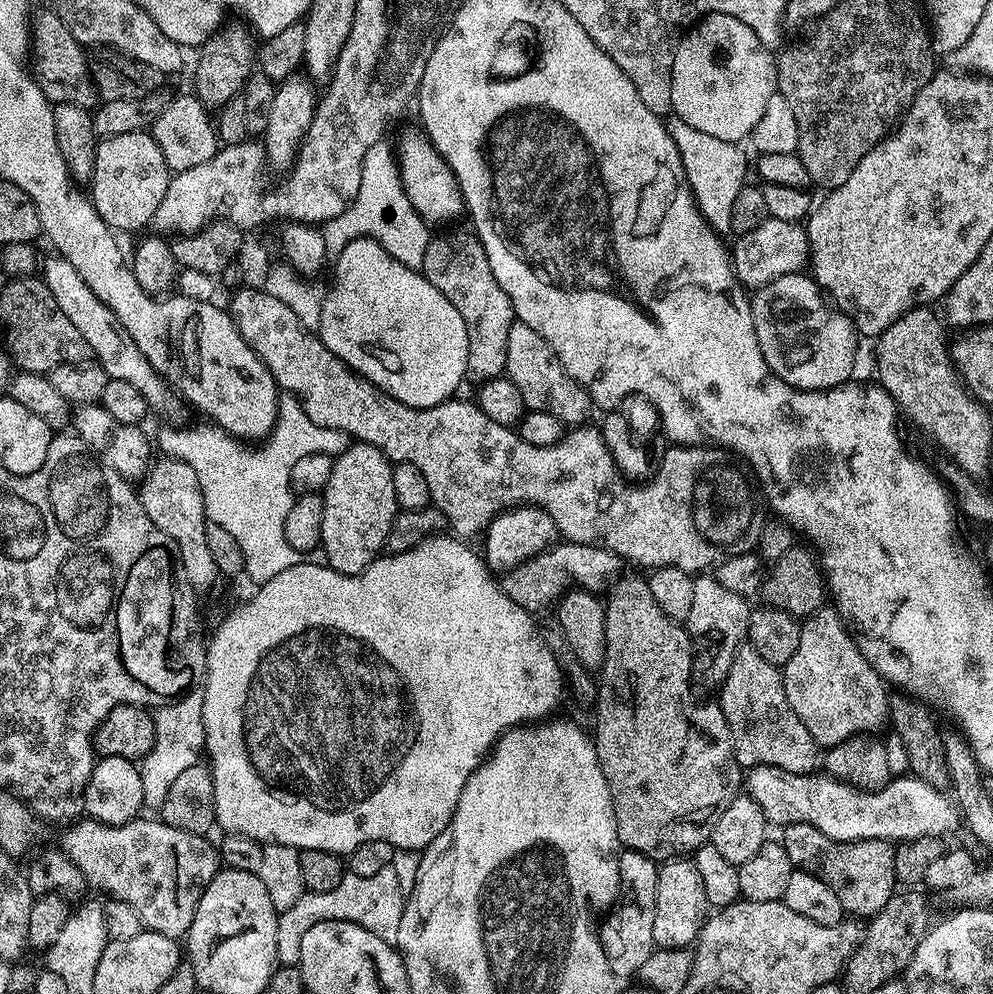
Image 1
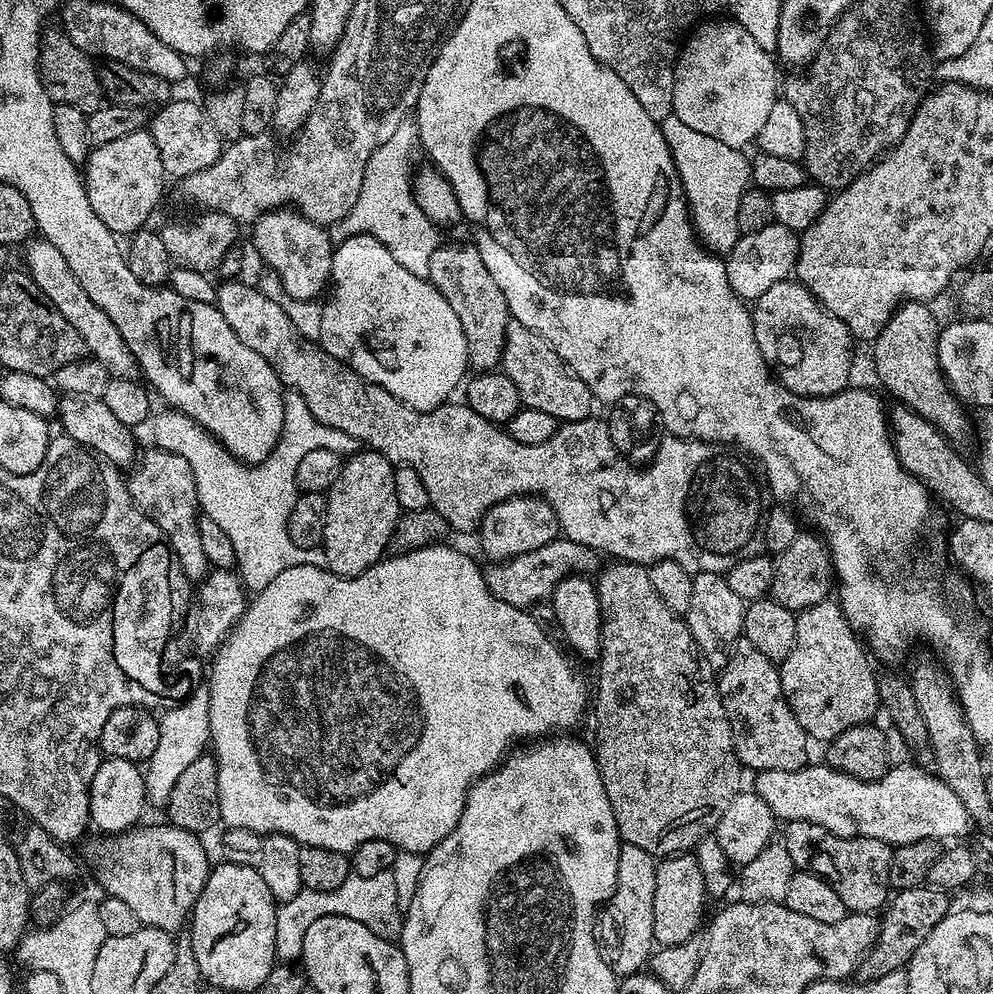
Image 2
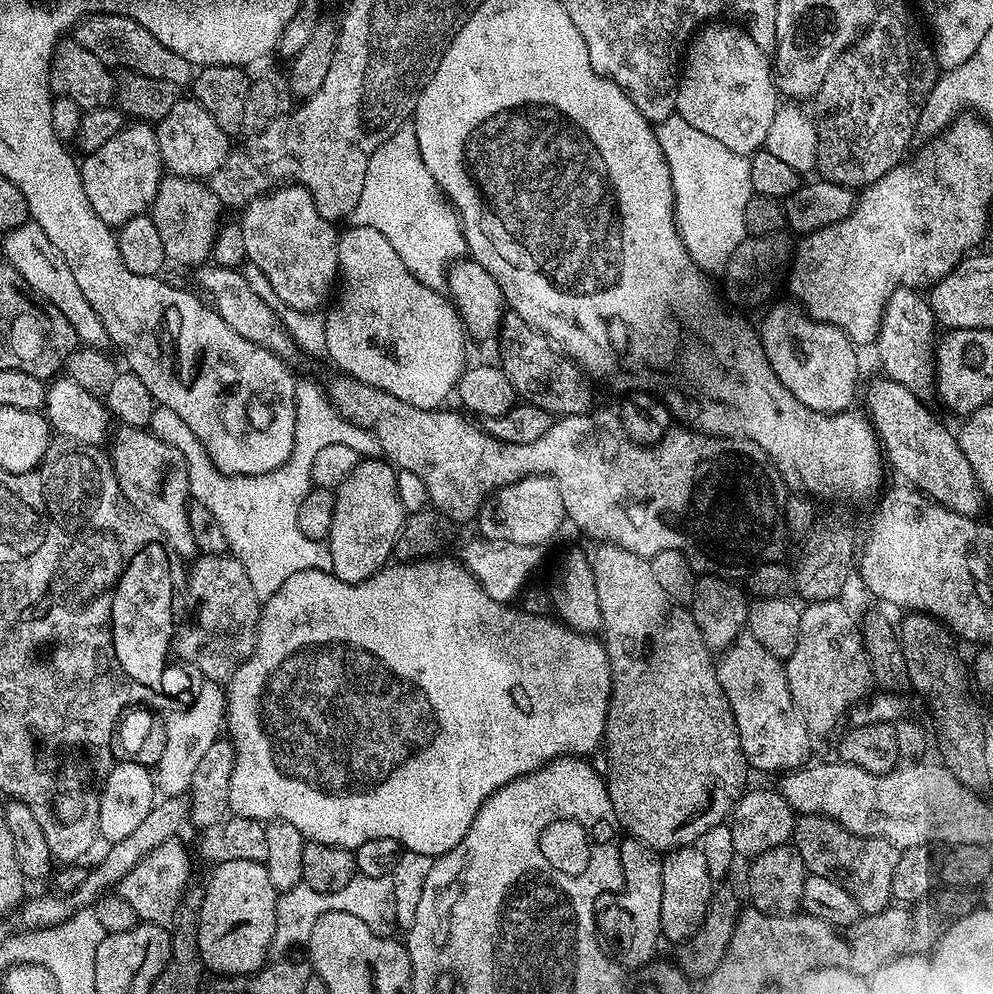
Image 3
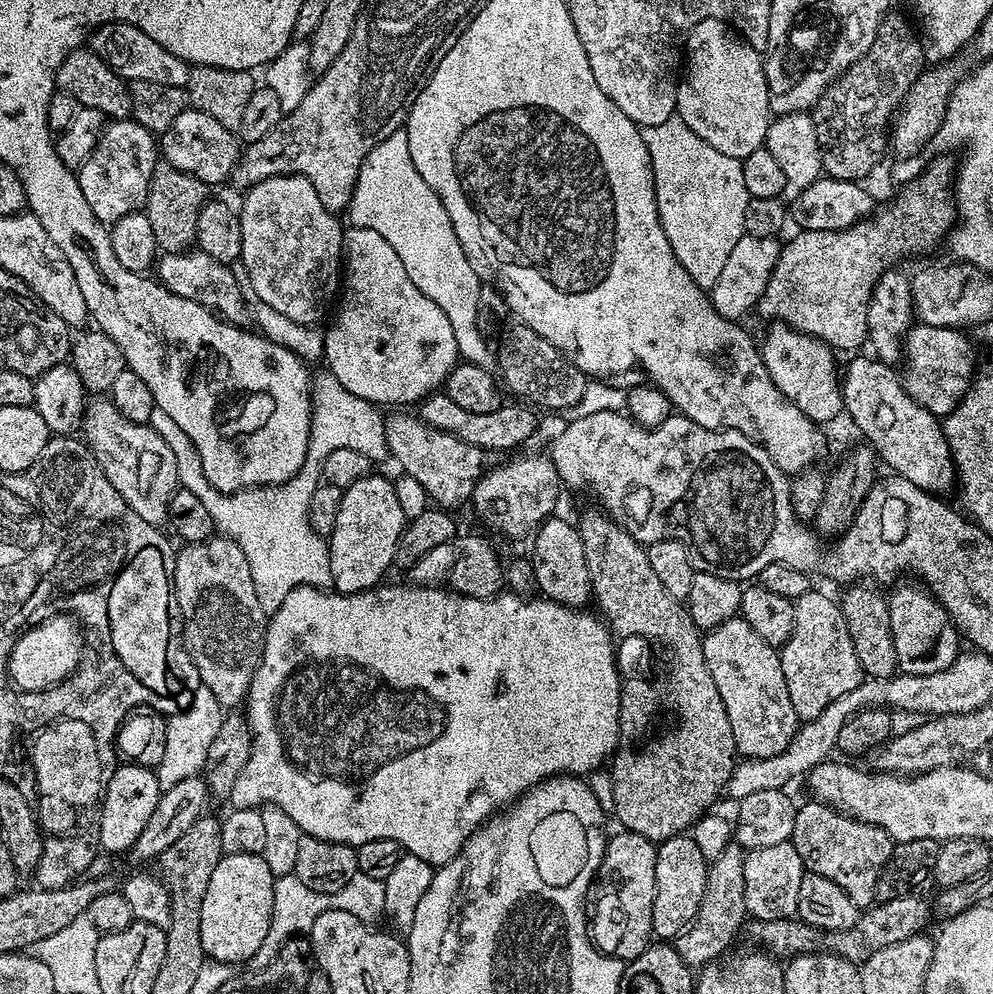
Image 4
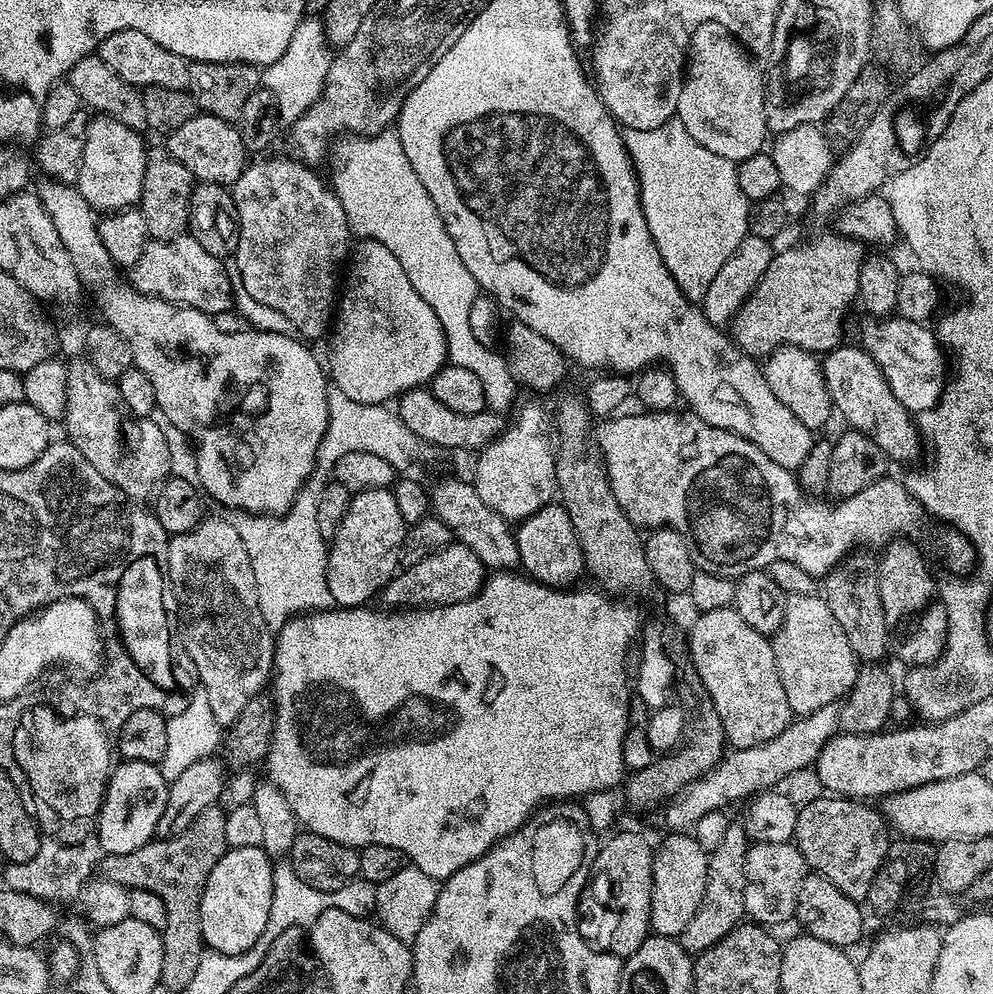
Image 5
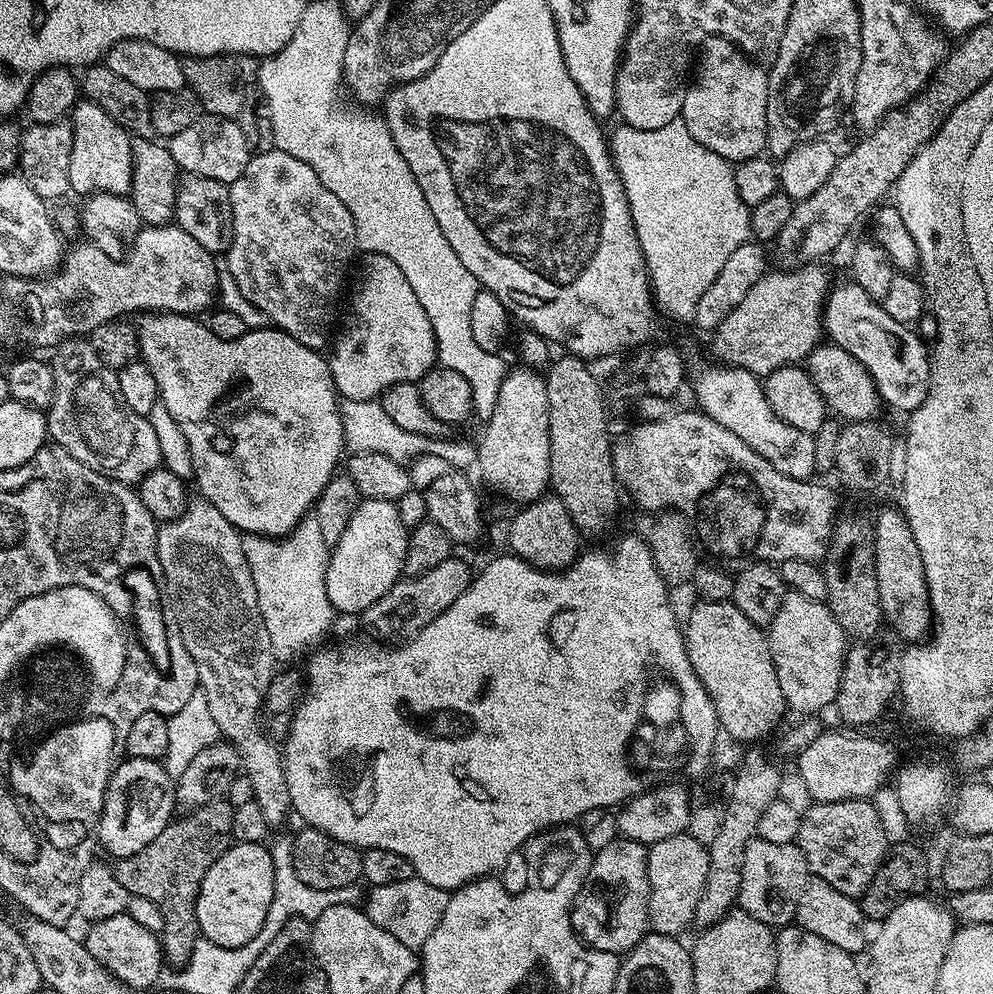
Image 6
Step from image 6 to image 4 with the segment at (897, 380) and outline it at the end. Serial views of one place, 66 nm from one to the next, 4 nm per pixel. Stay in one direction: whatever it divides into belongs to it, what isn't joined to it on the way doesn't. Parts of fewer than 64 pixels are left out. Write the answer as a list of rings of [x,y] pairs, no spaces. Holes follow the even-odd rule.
[[[913,323],[908,329],[902,340],[902,383],[906,394],[918,402],[930,414],[937,418],[949,416],[956,407],[960,405],[960,399],[965,396],[969,388],[972,387],[972,381],[977,375],[976,369],[976,348],[970,341],[964,337],[965,333],[958,328],[939,328],[929,324]]]

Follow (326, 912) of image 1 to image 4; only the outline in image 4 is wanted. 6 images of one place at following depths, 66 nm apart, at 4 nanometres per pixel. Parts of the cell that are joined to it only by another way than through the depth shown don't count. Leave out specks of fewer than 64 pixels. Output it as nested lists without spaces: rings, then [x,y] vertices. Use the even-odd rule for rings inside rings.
[[[294,874],[277,877],[275,879],[274,904],[271,906],[270,929],[267,930],[265,941],[252,955],[251,965],[255,969],[265,968],[281,952],[287,940],[311,933],[318,914],[322,914],[331,908],[343,908],[345,904],[350,914],[359,916],[369,926],[375,925],[377,923],[375,920],[383,921],[384,907],[386,906],[386,890],[383,880],[375,880],[369,876],[357,874],[354,878],[350,878],[345,896],[344,892],[318,894],[303,886]],[[347,896],[348,901],[344,901]]]

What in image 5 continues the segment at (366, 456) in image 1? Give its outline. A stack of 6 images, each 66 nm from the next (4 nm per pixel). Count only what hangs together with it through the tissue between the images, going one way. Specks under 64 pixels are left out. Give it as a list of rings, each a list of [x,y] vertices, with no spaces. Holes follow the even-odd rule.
[[[371,488],[353,495],[350,506],[346,510],[346,518],[342,518],[342,526],[338,526],[338,534],[330,542],[328,549],[328,585],[333,605],[342,608],[359,608],[367,605],[372,595],[379,593],[388,581],[396,575],[401,567],[400,552],[404,548],[406,525],[398,505],[394,503],[394,494],[387,488]]]

